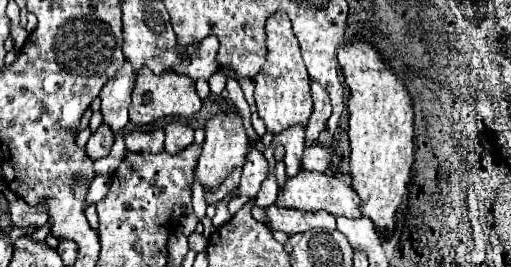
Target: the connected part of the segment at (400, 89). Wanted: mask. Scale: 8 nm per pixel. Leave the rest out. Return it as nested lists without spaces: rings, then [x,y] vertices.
[[[356,40],[354,44],[344,44],[338,48],[338,62],[342,64],[342,72],[346,76],[346,84],[350,86],[350,178],[352,178],[352,190],[360,196],[362,214],[370,218],[380,234],[390,238],[396,230],[396,212],[402,206],[402,200],[408,190],[410,174],[412,174],[412,162],[414,162],[414,114],[412,114],[412,102],[410,96],[390,68],[384,64],[382,56],[362,40]]]

